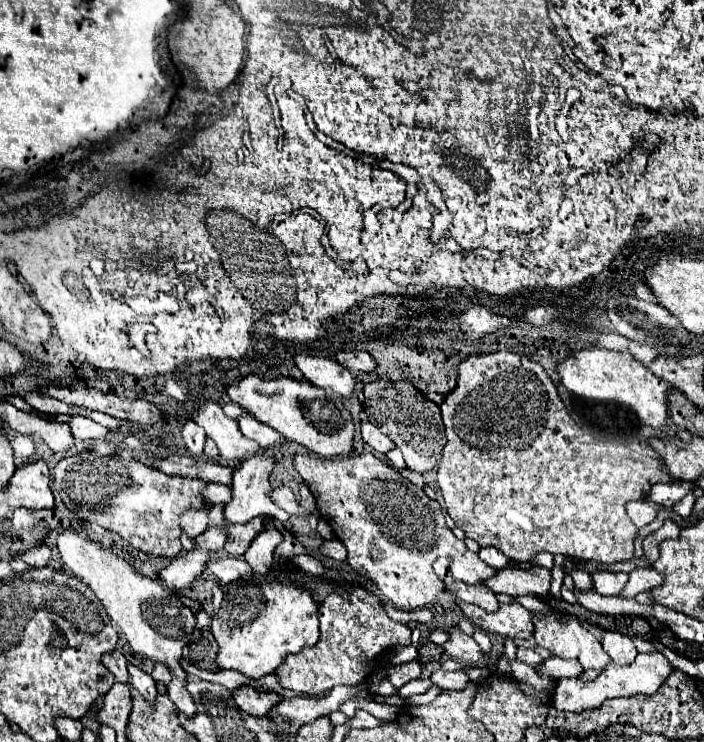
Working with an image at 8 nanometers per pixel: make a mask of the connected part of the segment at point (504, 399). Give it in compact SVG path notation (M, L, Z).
M496 351L496 353L484 353L484 355L468 355L458 365L458 377L456 377L456 389L442 401L442 419L446 427L446 447L442 451L440 467L438 467L438 487L442 491L442 497L446 501L448 515L456 521L456 527L460 527L466 537L478 541L480 547L496 547L506 557L516 561L530 561L534 555L548 551L552 555L566 555L574 561L598 561L598 563L618 563L618 561L630 561L634 555L634 537L636 527L626 517L626 503L630 501L642 501L648 497L654 483L672 483L670 471L662 461L656 461L648 455L638 453L638 444L646 441L639 434L608 434L582 427L570 417L566 411L556 385L552 383L550 375L532 359L524 355L516 355L510 351Z

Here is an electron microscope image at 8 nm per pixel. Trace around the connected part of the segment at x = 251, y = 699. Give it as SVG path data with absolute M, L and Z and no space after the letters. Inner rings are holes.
M240 685L238 689L232 691L232 697L244 713L254 717L264 717L274 705L278 705L278 701L284 699L276 691L260 691L250 685Z

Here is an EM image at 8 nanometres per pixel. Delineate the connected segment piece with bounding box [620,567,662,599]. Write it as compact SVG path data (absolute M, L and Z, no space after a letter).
M640 567L640 569L634 569L630 573L630 579L628 583L624 585L624 589L620 591L620 597L634 597L636 593L640 591L650 591L654 587L658 587L662 583L662 575L658 575L652 567Z

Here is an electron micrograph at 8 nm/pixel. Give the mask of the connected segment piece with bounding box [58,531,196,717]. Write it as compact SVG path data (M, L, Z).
M64 531L58 537L58 551L64 565L82 577L104 605L108 617L120 627L132 651L146 655L148 659L162 663L170 669L172 681L168 685L168 697L176 703L178 711L186 717L194 717L196 703L186 689L186 671L182 667L182 649L190 643L196 629L196 615L180 601L180 597L168 593L160 581L150 579L138 571L128 571L128 563L110 551L104 551L98 543L82 539L78 533Z

